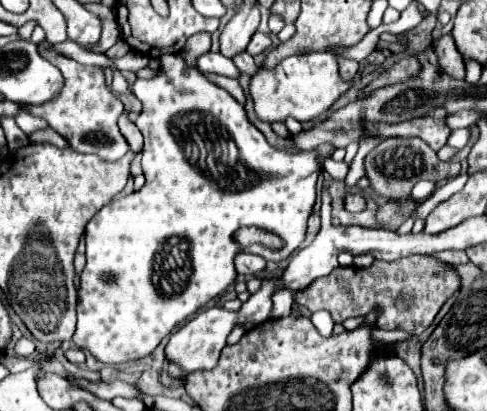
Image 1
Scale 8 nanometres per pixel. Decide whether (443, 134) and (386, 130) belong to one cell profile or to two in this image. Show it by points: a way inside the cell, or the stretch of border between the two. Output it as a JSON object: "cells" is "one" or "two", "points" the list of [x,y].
{"cells":"one","points":[[414,129]]}

